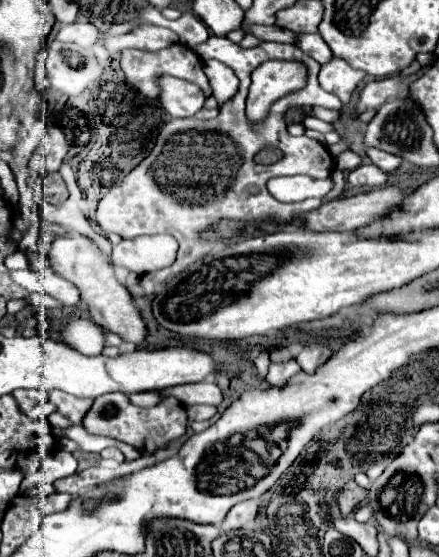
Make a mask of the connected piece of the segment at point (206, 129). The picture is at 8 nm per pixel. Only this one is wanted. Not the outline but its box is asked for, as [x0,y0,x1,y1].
[96,35,342,275]

